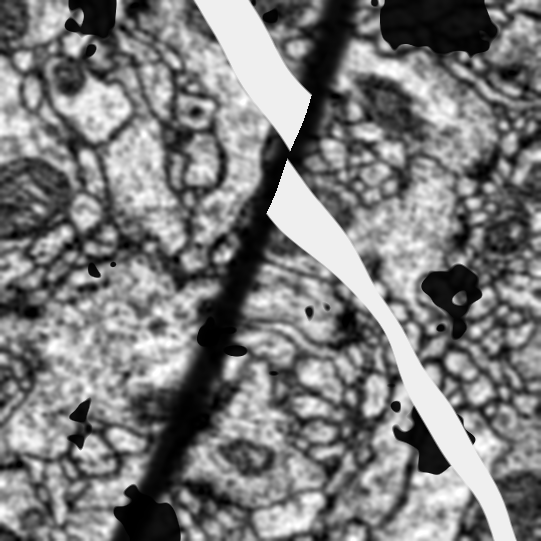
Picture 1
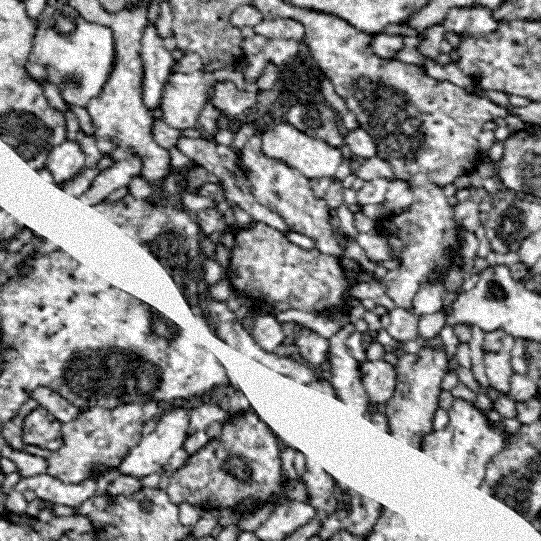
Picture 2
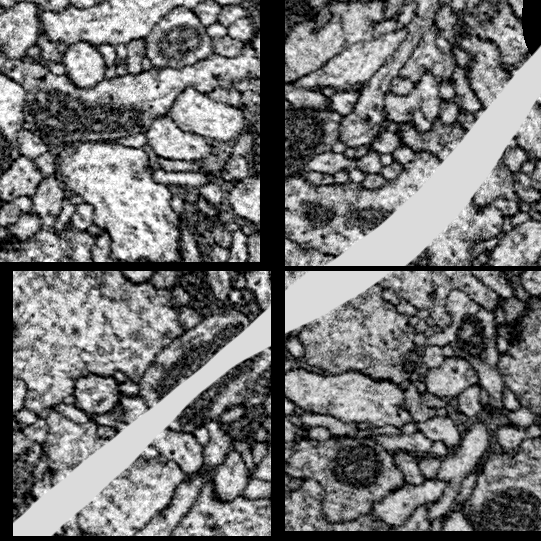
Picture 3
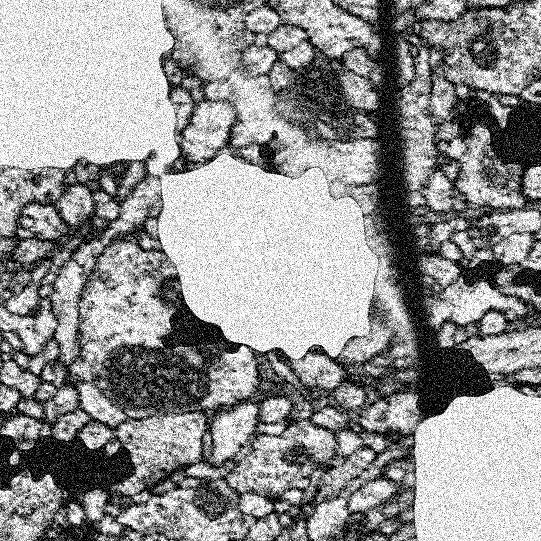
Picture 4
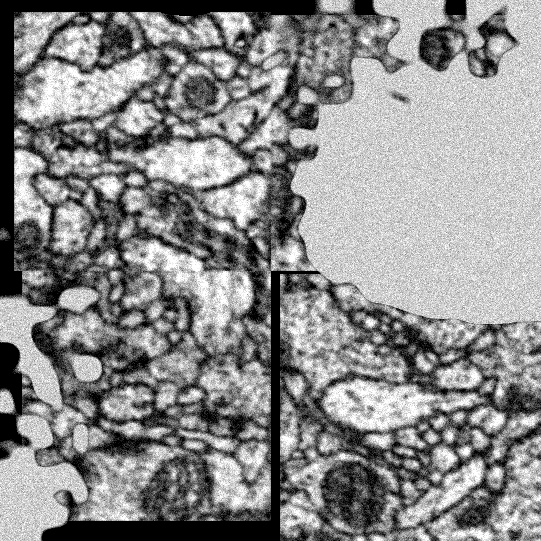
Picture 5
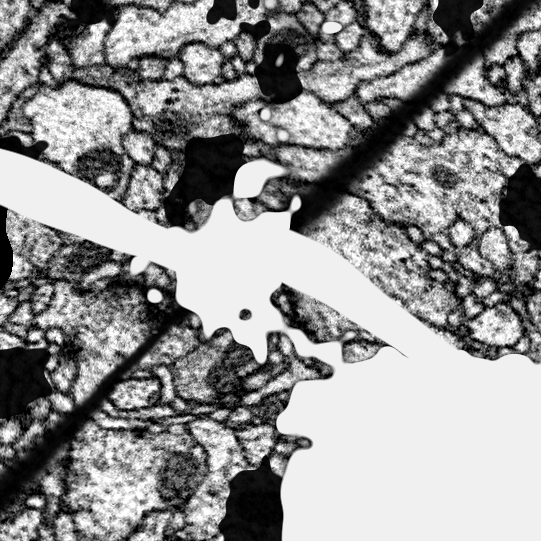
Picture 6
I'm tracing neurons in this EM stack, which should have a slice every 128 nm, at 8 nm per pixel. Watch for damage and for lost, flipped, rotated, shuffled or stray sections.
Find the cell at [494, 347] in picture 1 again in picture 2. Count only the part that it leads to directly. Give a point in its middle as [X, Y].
[493, 341]

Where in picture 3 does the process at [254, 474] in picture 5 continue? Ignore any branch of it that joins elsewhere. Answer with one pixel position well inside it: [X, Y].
[230, 481]

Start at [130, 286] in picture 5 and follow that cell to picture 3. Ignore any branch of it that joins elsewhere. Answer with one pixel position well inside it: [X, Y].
[102, 256]

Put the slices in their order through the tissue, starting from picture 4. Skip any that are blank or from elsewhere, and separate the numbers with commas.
4, 2, 1, 3, 6, 5

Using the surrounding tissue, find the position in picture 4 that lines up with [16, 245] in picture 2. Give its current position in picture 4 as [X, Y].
[60, 251]

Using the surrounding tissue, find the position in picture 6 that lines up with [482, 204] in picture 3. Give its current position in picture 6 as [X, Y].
[508, 136]

